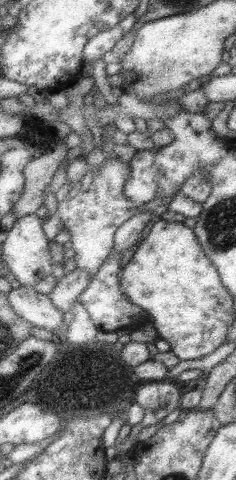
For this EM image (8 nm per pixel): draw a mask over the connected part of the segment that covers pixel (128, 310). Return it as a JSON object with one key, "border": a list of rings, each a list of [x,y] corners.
{"border":[[[112,251],[99,267],[99,270],[91,277],[86,289],[77,297],[77,301],[84,304],[84,310],[88,312],[92,324],[101,331],[116,331],[116,329],[126,327],[130,323],[142,325],[149,322],[148,315],[144,310],[128,301],[121,292],[120,281],[116,276],[120,267],[120,258],[120,254],[114,254],[114,251]]]}

